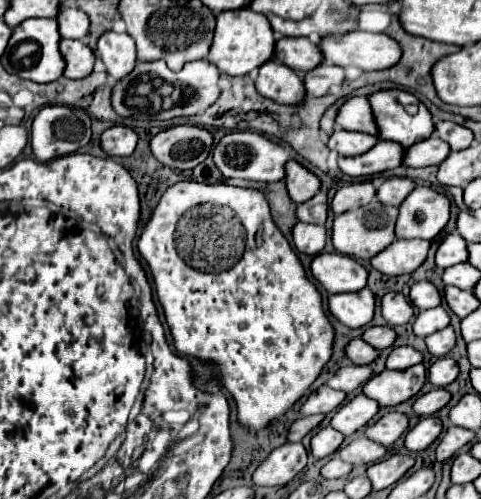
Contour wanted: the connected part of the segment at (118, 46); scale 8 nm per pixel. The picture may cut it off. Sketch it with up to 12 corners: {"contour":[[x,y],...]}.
{"contour":[[107,30],[97,54],[113,80],[137,62],[133,38]]}

